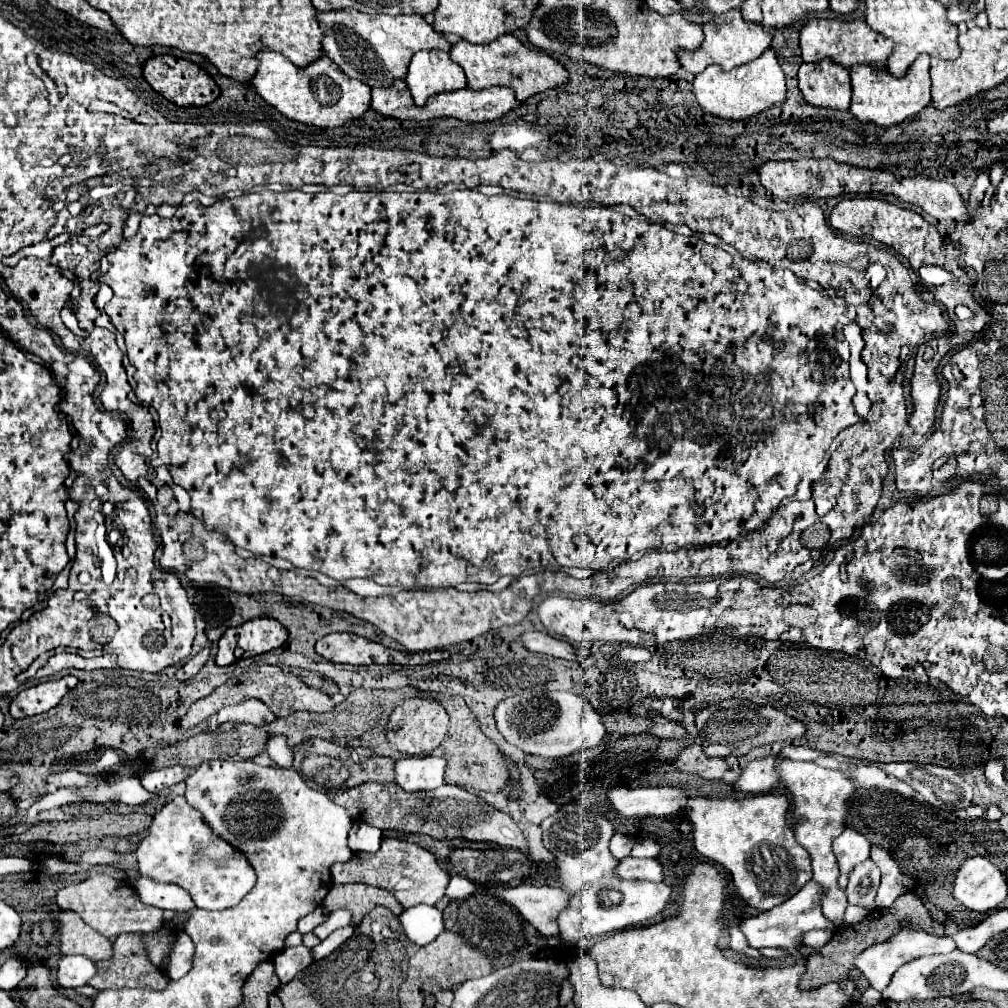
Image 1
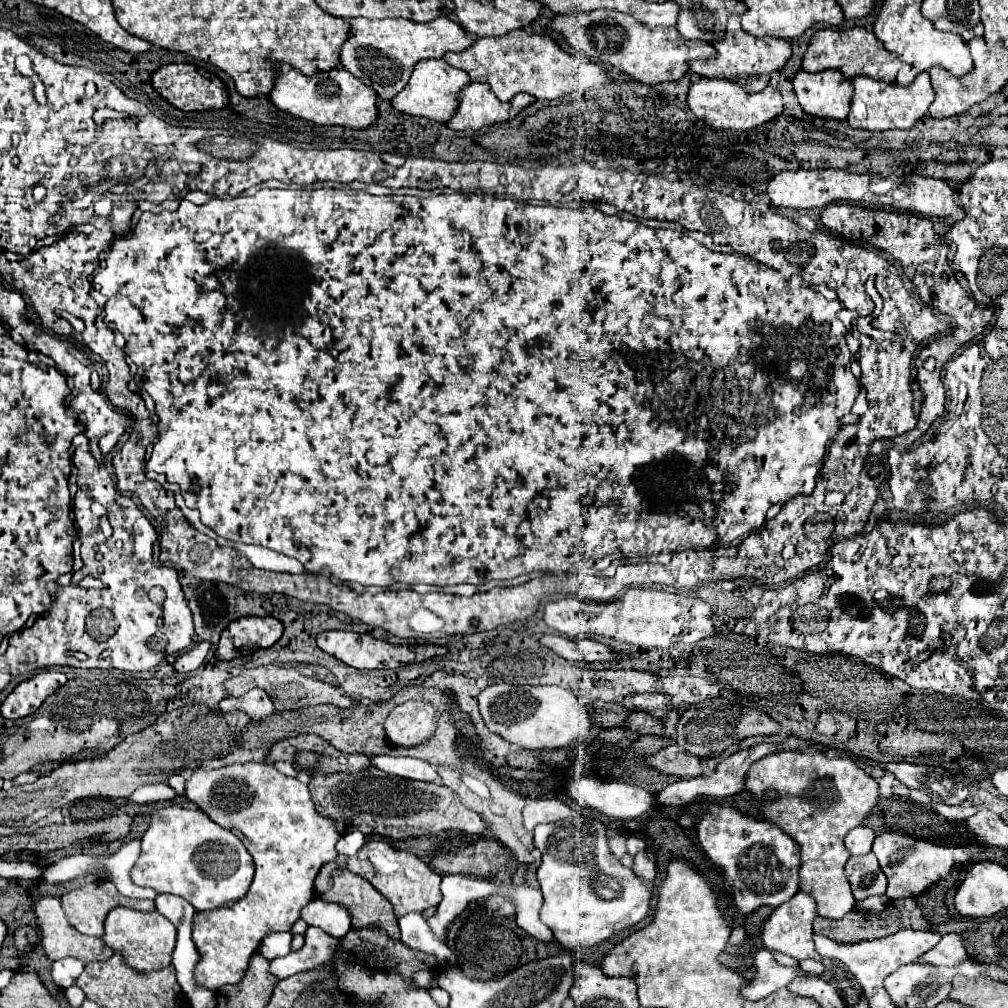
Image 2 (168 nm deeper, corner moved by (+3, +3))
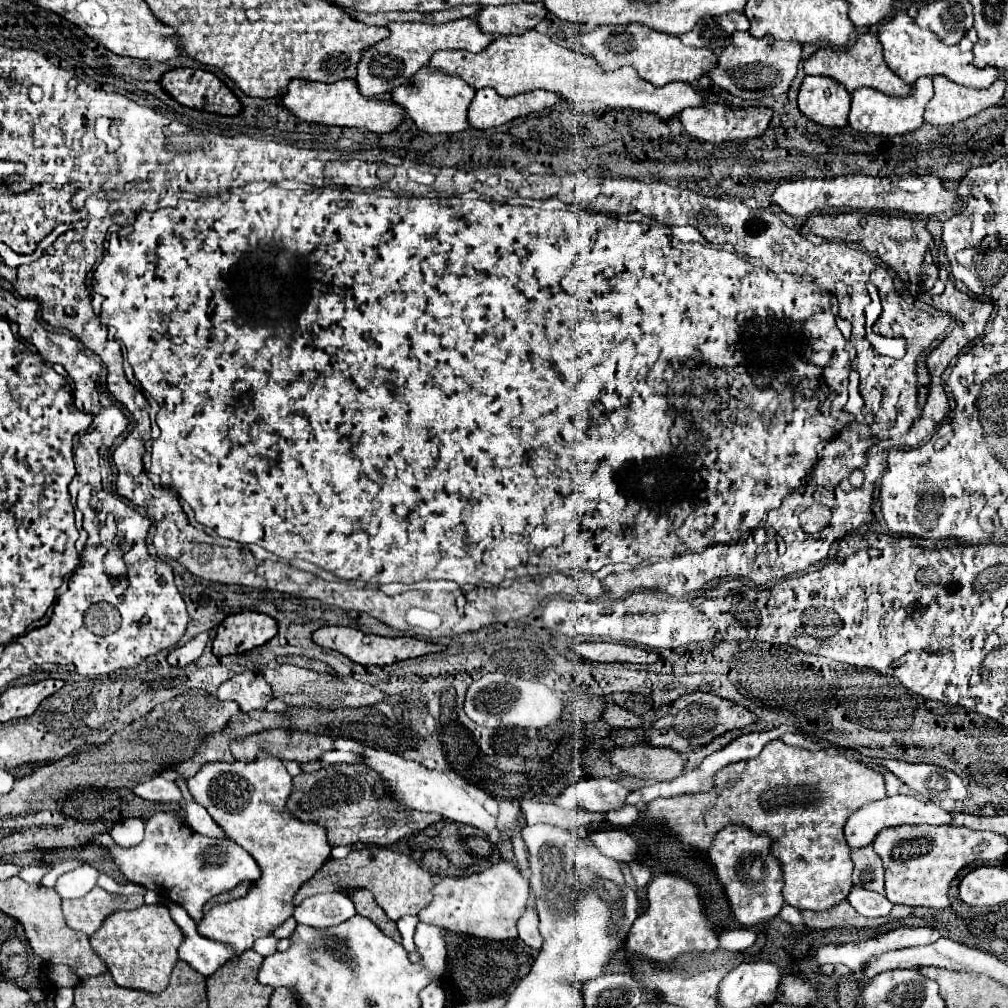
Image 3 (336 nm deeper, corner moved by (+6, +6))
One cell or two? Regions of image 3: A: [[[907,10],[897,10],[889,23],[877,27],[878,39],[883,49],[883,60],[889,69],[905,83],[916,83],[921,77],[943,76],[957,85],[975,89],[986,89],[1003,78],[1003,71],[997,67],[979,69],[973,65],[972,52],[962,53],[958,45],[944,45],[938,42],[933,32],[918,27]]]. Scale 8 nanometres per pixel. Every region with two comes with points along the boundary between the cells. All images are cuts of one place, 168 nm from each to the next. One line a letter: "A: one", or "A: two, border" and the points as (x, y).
A: one

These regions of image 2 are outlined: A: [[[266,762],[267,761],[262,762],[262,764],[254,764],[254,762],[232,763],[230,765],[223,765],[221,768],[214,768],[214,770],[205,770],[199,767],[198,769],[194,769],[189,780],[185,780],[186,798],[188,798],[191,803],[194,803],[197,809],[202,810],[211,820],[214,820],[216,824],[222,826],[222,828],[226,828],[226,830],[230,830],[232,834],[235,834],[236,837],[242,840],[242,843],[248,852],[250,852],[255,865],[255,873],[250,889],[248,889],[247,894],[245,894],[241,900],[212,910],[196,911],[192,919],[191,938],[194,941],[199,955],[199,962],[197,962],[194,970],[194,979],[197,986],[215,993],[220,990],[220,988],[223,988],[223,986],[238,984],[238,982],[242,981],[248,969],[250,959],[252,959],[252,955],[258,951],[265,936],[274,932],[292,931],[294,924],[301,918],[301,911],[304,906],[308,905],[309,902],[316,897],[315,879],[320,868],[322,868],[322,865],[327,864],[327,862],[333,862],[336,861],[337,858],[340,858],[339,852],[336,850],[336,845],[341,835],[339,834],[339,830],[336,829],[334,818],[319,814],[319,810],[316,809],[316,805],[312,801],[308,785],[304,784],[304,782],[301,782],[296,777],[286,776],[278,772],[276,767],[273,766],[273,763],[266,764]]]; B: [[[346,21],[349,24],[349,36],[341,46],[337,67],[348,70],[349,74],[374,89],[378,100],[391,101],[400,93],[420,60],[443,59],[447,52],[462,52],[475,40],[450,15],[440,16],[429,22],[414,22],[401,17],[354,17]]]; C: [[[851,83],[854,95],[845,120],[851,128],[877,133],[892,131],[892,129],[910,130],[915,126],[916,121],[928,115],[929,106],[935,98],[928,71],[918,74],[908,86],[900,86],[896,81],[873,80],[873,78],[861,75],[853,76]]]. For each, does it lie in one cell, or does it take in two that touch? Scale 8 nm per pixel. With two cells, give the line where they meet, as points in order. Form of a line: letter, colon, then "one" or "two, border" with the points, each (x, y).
A: one
B: one
C: one

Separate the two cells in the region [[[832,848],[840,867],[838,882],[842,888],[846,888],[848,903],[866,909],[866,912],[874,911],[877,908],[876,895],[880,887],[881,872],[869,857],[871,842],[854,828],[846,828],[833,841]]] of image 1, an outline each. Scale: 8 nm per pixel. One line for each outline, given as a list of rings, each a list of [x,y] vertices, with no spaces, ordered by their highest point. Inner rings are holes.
[[[846,828],[832,843],[833,854],[840,867],[838,882],[842,888],[848,884],[848,873],[859,863],[870,859],[871,842],[854,828]]]
[[[871,859],[851,869],[846,885],[848,903],[866,909],[866,912],[874,911],[877,908],[876,895],[880,887],[880,877],[880,869]]]

